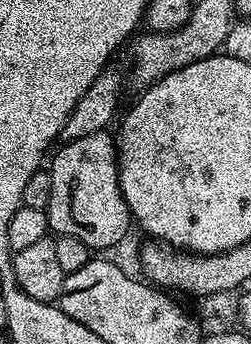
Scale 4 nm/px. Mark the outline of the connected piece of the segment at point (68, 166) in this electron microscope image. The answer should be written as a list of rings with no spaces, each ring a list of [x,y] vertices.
[[[100,130],[91,136],[83,136],[83,140],[65,142],[62,150],[52,155],[53,163],[51,158],[47,166],[51,176],[51,200],[47,211],[50,231],[57,236],[75,236],[75,240],[83,240],[83,244],[87,244],[93,252],[108,251],[131,230],[129,206],[125,203],[119,180],[119,150],[114,135],[113,138],[111,135]]]

